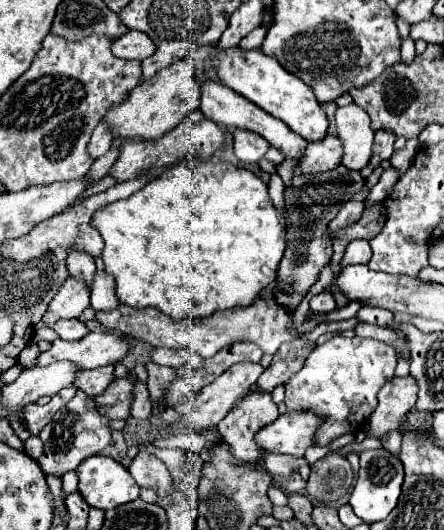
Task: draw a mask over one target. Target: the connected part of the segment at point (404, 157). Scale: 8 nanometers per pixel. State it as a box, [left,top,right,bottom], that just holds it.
[391,140,419,176]

